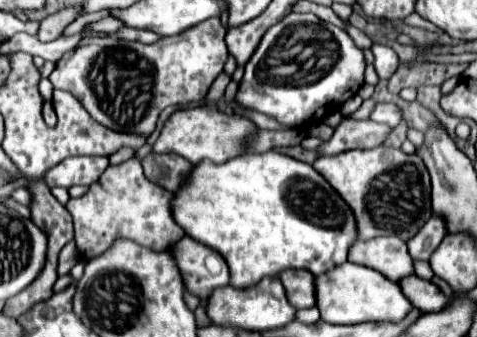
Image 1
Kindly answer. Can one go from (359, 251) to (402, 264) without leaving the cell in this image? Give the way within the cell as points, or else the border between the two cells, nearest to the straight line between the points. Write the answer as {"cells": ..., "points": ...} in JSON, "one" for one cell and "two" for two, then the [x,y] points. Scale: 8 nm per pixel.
{"cells":"one","points":[[365,259]]}

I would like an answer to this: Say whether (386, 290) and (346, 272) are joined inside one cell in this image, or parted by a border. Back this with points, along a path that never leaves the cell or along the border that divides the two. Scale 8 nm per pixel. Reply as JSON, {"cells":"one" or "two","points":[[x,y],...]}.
{"cells":"one","points":[[367,282]]}

